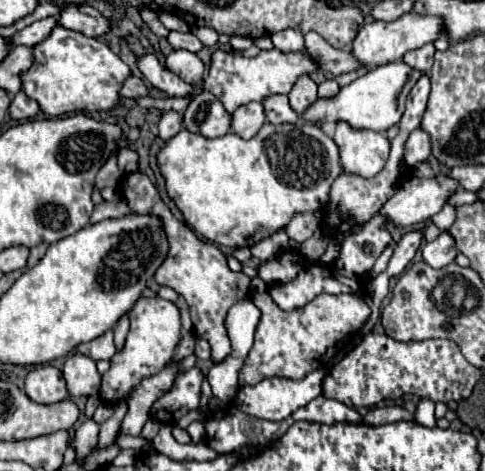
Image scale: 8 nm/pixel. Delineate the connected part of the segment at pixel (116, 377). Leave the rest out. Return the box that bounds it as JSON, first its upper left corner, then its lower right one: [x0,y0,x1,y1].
[100,297,180,405]

